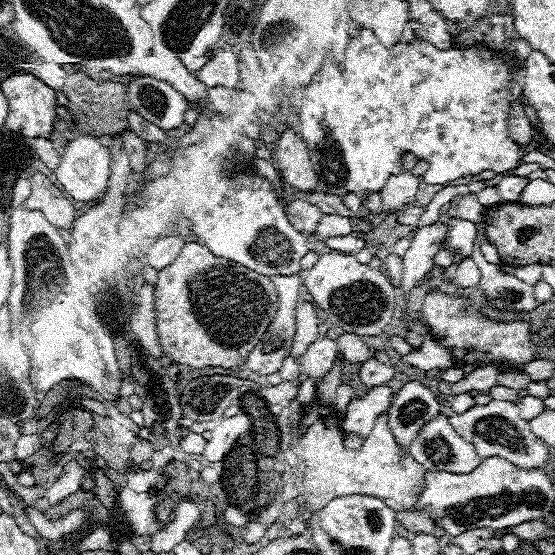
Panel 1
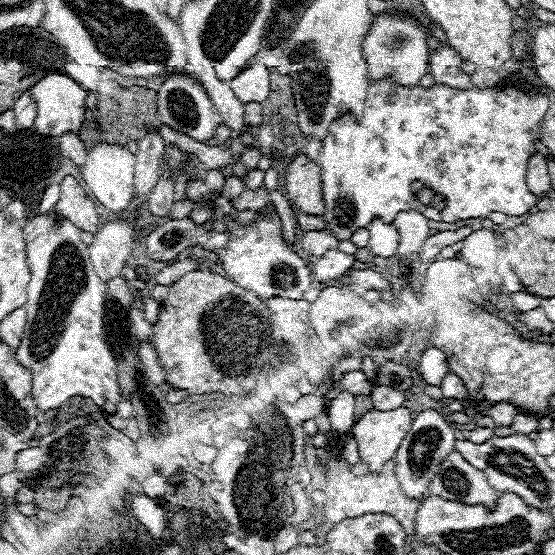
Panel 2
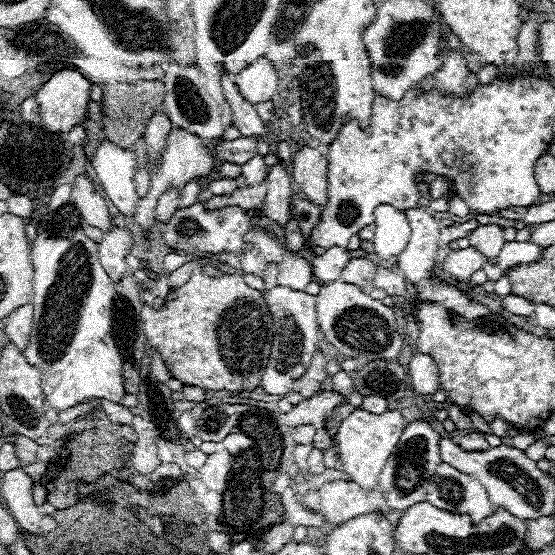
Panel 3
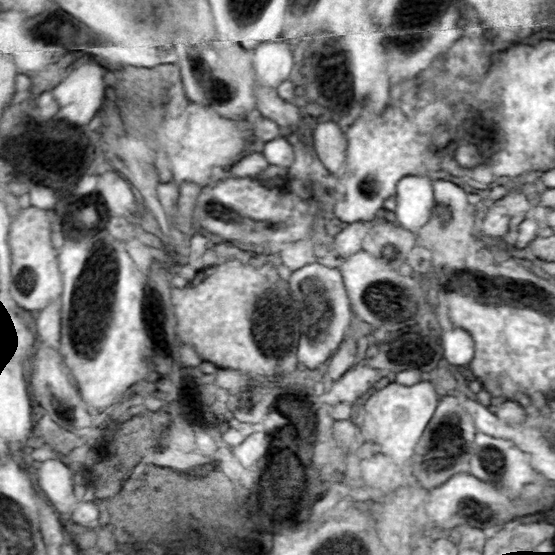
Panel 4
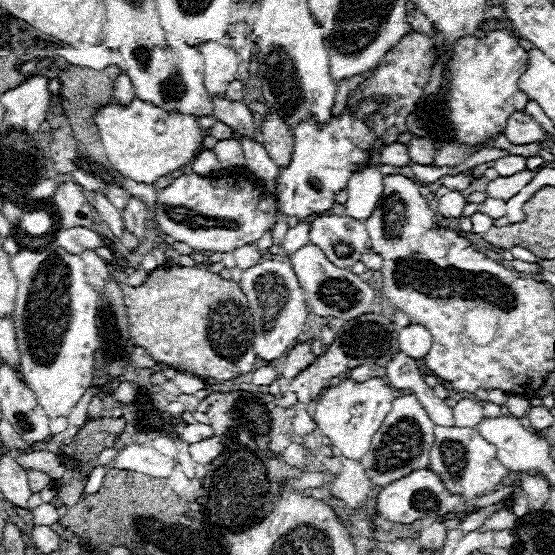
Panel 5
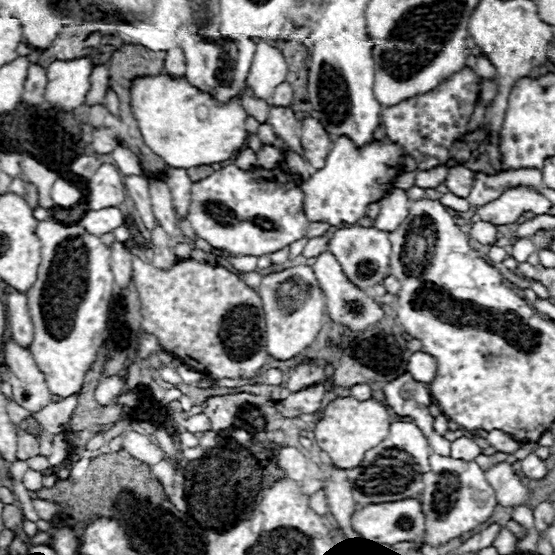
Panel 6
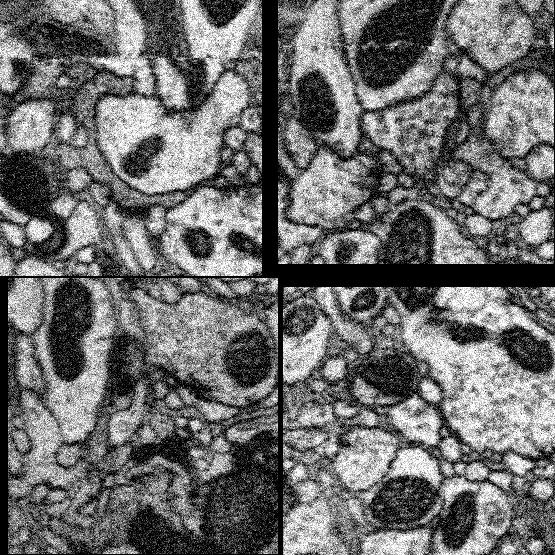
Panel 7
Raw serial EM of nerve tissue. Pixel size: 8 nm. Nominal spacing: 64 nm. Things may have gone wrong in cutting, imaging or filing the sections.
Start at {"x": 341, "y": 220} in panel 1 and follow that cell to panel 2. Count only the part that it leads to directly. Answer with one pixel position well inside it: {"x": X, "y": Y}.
{"x": 331, "y": 265}

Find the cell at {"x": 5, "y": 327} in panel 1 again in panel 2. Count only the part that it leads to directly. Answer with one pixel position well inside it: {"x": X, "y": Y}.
{"x": 10, "y": 330}

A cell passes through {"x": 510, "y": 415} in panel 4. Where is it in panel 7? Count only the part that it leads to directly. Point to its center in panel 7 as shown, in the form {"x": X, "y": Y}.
{"x": 477, "y": 471}

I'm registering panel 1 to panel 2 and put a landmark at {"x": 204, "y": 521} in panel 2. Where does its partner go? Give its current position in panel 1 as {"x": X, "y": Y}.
{"x": 192, "y": 507}

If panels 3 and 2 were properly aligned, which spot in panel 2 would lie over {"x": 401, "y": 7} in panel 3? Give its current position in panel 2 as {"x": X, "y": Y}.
{"x": 392, "y": 12}

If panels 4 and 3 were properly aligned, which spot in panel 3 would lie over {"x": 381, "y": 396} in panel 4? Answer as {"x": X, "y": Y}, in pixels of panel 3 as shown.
{"x": 346, "y": 422}

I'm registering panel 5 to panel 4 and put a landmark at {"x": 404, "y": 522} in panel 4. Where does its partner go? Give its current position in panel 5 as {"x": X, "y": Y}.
{"x": 364, "y": 517}

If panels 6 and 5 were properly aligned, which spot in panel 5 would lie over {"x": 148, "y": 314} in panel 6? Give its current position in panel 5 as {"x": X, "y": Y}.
{"x": 134, "y": 330}

